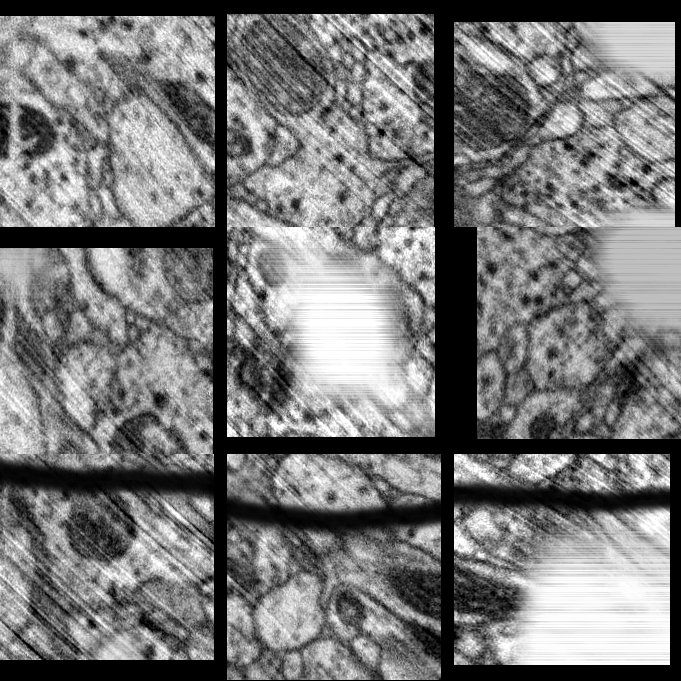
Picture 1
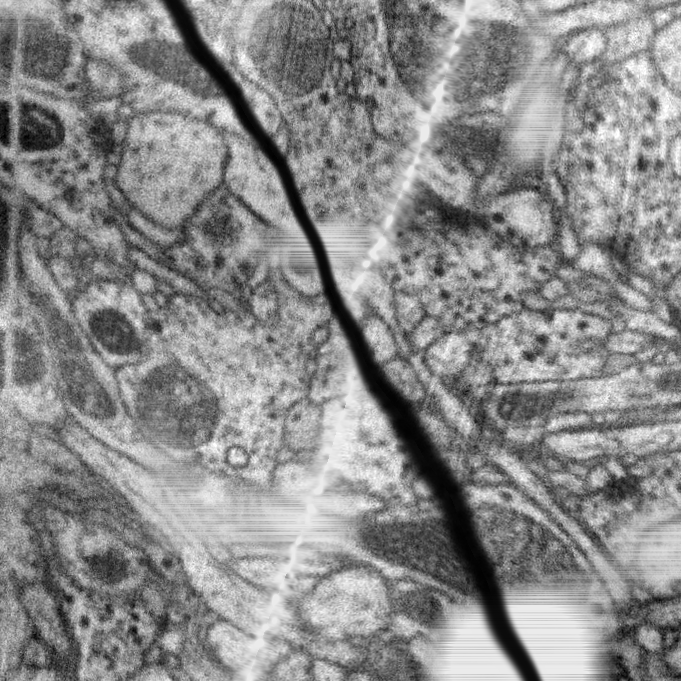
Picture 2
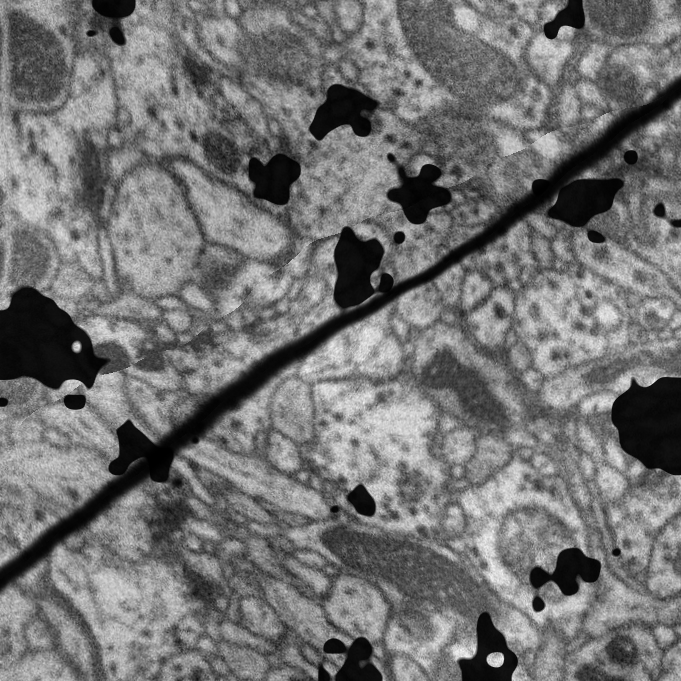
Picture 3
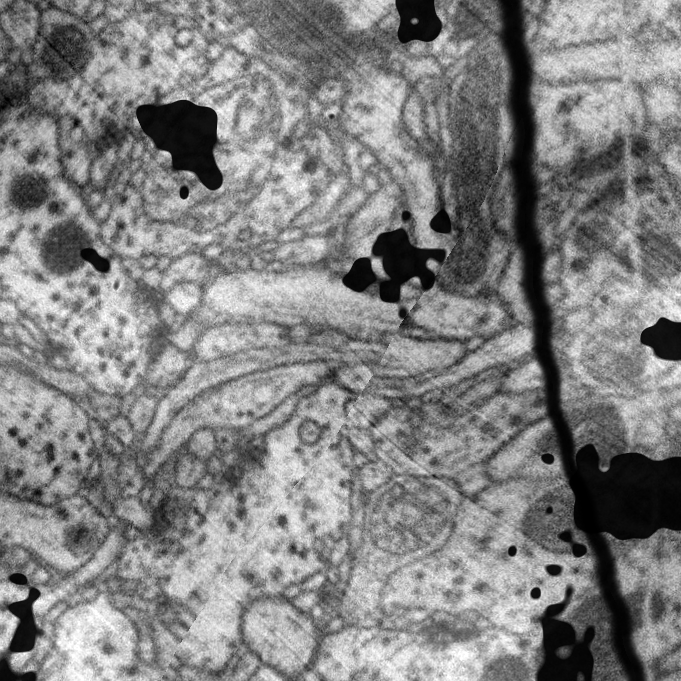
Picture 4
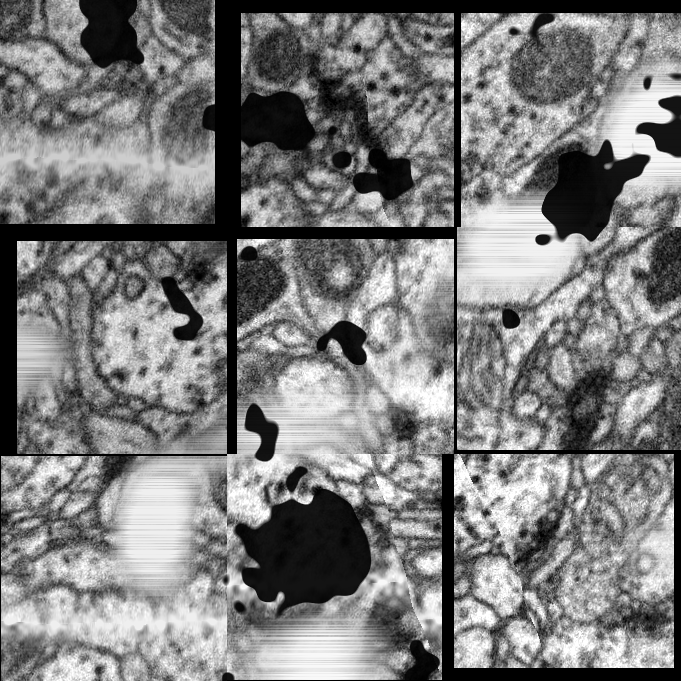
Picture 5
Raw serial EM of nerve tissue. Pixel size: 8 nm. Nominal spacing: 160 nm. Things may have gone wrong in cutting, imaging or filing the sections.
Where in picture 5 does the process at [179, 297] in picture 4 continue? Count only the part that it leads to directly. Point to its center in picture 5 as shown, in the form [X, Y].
[430, 561]

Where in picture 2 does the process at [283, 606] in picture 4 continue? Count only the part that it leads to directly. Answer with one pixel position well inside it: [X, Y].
[351, 604]

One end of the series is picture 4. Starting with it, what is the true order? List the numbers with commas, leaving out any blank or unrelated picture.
4, 5, 3, 2, 1

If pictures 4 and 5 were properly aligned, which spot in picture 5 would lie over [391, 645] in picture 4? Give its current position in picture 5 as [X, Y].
[594, 639]

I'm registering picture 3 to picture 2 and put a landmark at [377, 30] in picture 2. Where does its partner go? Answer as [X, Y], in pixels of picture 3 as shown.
[394, 29]

